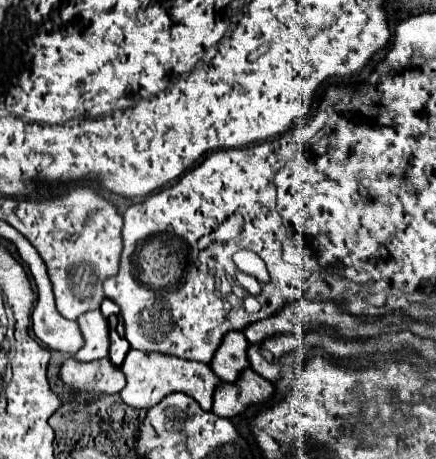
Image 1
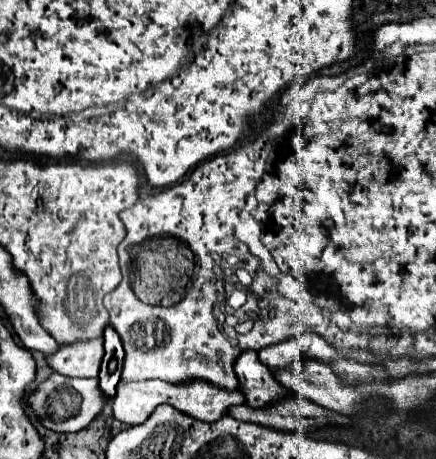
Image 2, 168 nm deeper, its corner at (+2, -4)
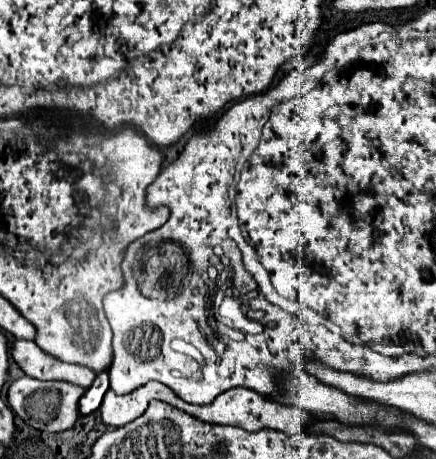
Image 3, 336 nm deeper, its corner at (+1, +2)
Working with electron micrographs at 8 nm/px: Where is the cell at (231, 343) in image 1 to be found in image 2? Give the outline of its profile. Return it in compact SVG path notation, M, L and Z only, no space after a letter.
M245 350L237 356L237 362L233 364L233 370L237 374L237 380L241 382L239 390L245 394L245 404L253 408L263 408L269 402L275 402L277 398L289 394L271 374L265 364L259 362L257 352Z

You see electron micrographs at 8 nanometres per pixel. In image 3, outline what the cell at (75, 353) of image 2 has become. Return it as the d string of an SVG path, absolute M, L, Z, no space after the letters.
M14 340L10 354L20 370L36 380L62 380L78 384L80 388L90 388L96 376L92 370L78 364L58 362L56 358L42 352L32 340Z

